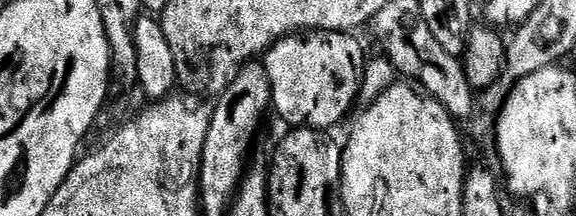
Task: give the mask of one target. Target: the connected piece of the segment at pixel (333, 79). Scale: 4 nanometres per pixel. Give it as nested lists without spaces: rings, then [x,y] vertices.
[[[306,32],[301,36],[283,38],[266,51],[264,69],[266,79],[270,82],[272,110],[287,122],[287,127],[326,132],[329,126],[336,125],[346,113],[345,118],[351,113],[350,105],[355,105],[358,96],[360,63],[363,61],[362,46],[354,37],[350,32]]]

